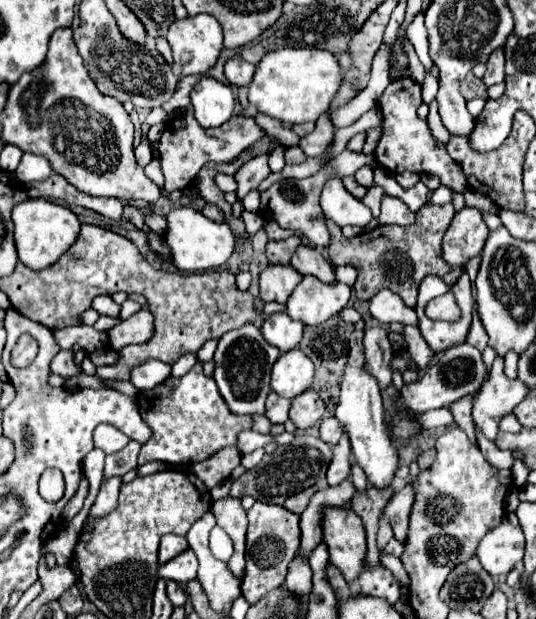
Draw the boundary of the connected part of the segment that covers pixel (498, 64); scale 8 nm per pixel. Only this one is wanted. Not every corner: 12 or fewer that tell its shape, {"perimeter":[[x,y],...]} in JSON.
{"perimeter":[[503,48],[491,52],[483,82],[493,86],[505,80]]}

